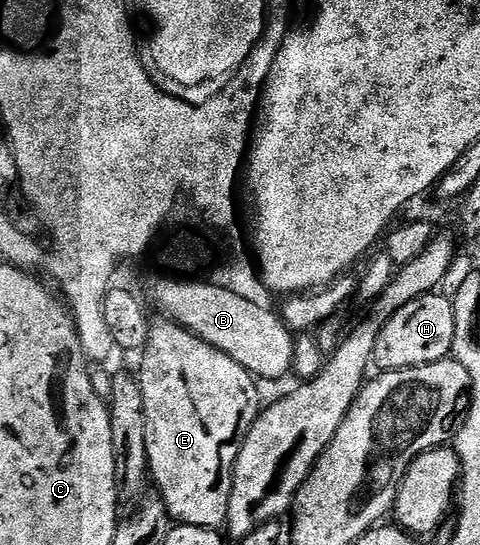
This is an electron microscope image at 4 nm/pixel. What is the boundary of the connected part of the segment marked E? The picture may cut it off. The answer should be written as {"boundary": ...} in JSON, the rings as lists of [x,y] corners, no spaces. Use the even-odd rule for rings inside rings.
{"boundary":[[[164,319],[150,328],[141,357],[142,415],[145,416],[148,476],[157,485],[166,514],[178,524],[218,528],[223,522],[233,486],[233,468],[249,428],[263,408],[252,373],[223,351]]]}

